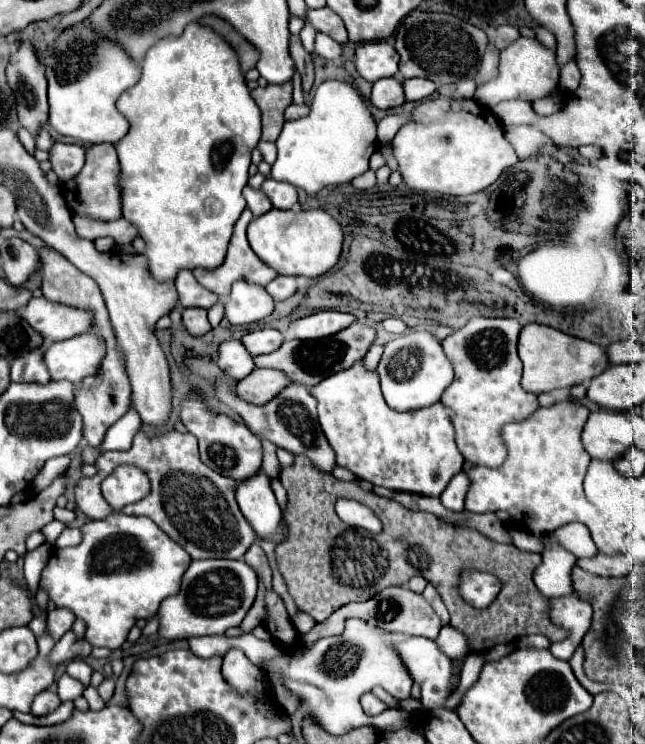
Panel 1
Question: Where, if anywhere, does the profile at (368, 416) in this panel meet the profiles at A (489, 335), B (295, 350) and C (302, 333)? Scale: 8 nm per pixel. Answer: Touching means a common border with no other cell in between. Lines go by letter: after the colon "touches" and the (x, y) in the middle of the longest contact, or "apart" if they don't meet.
A: touches (453, 429)
B: touches (335, 373)
C: apart

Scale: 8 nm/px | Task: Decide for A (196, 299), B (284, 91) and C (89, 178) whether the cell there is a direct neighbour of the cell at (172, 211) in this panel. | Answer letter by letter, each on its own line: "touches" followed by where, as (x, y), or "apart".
A: touches (180, 269)
B: touches (260, 112)
C: touches (118, 179)

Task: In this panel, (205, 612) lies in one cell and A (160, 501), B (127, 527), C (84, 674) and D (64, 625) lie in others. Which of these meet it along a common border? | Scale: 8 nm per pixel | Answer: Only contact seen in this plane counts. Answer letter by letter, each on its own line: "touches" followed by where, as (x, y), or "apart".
A: touches (218, 558)
B: touches (178, 589)
C: apart
D: apart

